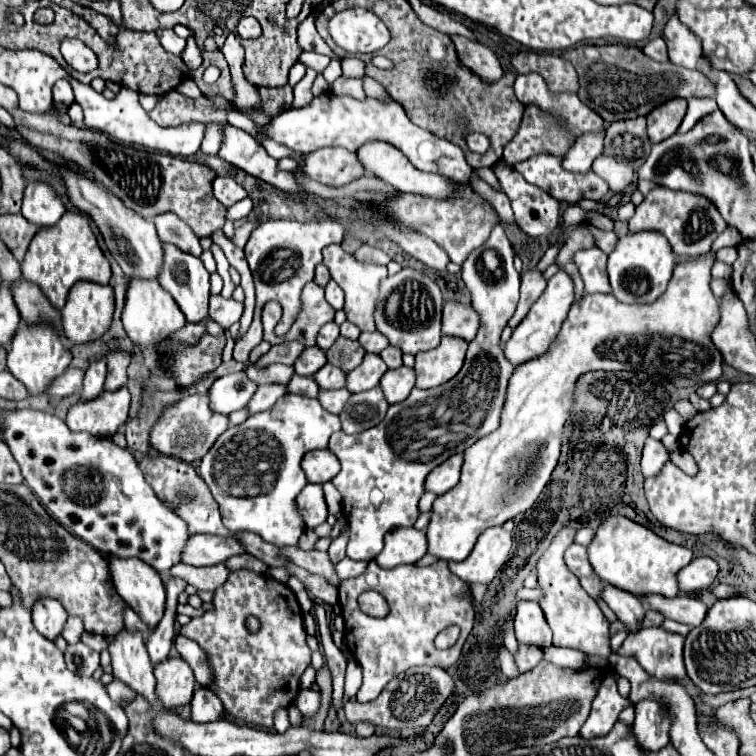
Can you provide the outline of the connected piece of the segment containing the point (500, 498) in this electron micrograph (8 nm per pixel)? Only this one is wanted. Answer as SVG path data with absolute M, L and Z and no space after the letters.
M728 226L716 238L710 252L698 258L680 262L676 266L674 276L668 284L668 290L652 304L630 306L630 304L618 302L616 296L612 294L584 294L578 302L574 302L550 350L544 356L530 360L528 364L522 364L514 370L508 382L508 396L502 410L500 428L484 436L482 440L474 442L470 448L466 448L460 482L450 492L436 498L432 506L432 520L426 528L428 554L442 560L462 562L472 552L476 538L482 534L482 530L490 526L502 526L506 520L532 508L532 504L538 500L540 492L548 484L552 470L558 464L564 424L568 422L568 416L572 414L576 380L584 372L650 368L652 372L668 374L668 378L674 380L678 388L702 386L706 382L718 380L722 374L722 356L712 344L710 332L716 326L720 314L718 314L718 300L714 298L710 290L710 278L712 278L710 270L716 262L716 252L720 248L738 246L740 242L742 242L742 236L738 234L738 230Z

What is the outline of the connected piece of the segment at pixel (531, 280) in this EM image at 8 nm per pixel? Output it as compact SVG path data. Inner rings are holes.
M532 270L528 274L522 276L522 286L520 286L520 300L518 300L518 308L516 314L512 316L512 320L508 322L510 328L516 328L524 316L528 314L528 310L532 308L532 304L540 298L540 294L546 288L546 280L542 278L542 274L538 270Z

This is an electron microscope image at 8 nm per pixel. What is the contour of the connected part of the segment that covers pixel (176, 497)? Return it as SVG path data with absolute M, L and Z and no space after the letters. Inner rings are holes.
M158 454L158 456L144 456L138 462L138 468L142 470L142 474L148 480L148 484L154 488L156 496L188 524L188 532L190 534L232 536L232 532L228 532L228 528L224 528L224 524L220 520L220 512L218 512L216 500L212 498L212 494L208 492L208 486L204 484L204 480L194 470L192 464L188 464L184 460L178 460L178 458L170 458L170 456Z

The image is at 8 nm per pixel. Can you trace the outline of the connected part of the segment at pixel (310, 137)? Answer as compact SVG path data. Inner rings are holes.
M324 92L322 96L316 96L308 106L286 110L276 116L268 124L268 136L302 154L314 152L324 146L342 146L350 152L356 152L362 144L366 144L366 140L382 140L404 152L404 156L422 172L444 174L458 184L466 184L472 174L472 166L466 162L464 150L460 146L412 124L404 108L392 98L386 98L384 102L374 98L354 100L350 96L334 96L332 92Z

